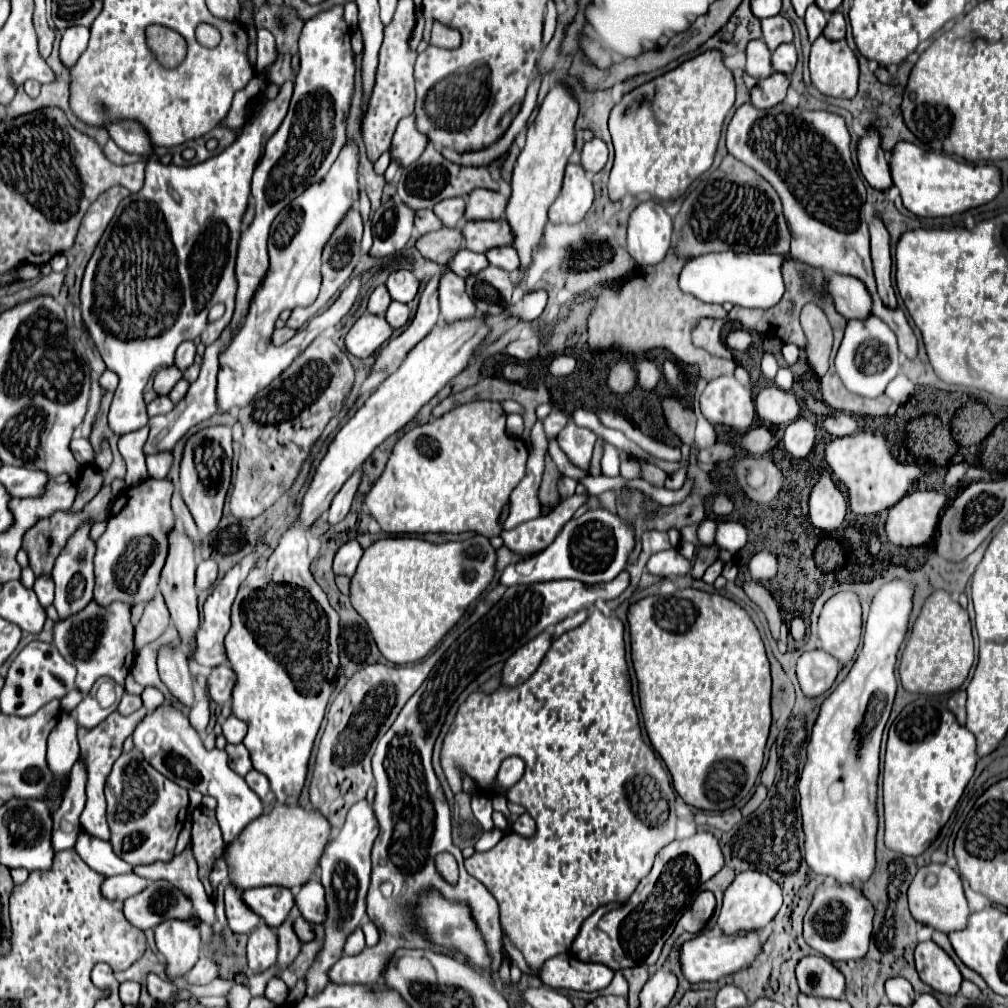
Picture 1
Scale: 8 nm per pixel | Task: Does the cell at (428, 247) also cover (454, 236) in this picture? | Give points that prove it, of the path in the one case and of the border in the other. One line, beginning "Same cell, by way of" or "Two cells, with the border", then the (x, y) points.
Same cell, by way of (441, 246)

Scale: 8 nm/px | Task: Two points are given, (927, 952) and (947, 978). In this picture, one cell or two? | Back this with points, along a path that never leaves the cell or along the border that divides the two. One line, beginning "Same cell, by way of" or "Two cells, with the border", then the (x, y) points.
Same cell, by way of (945, 979)

